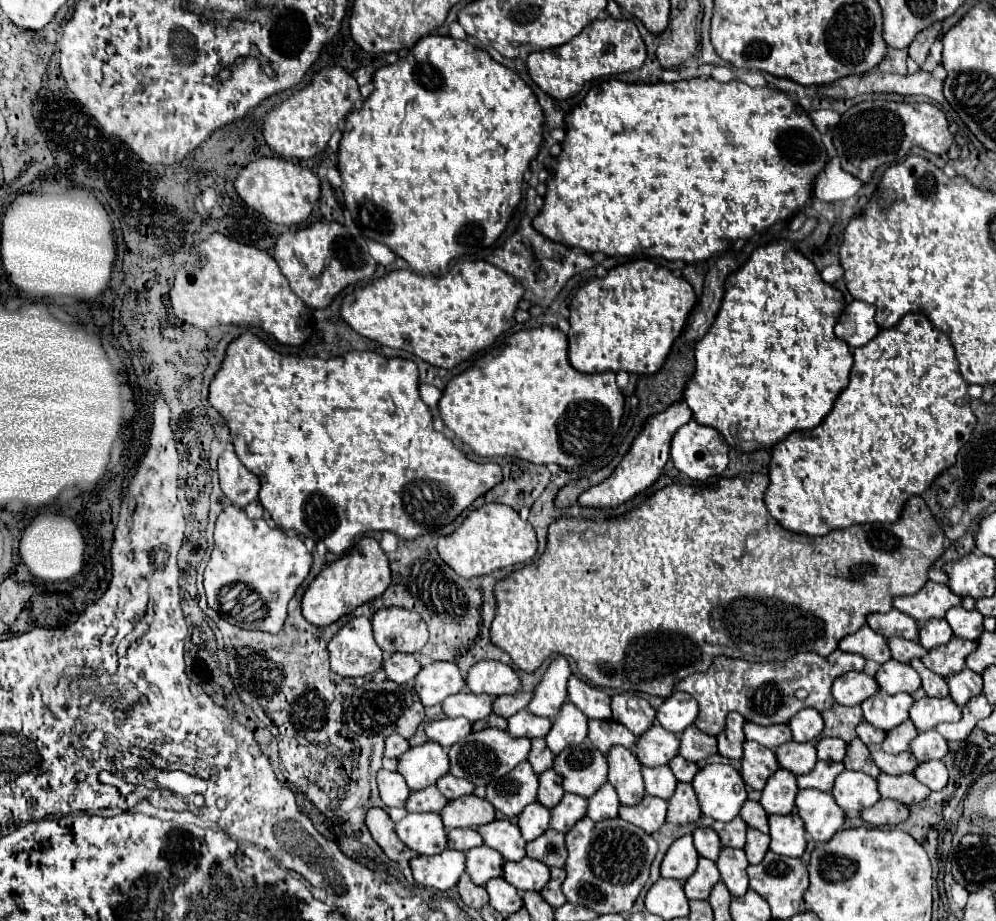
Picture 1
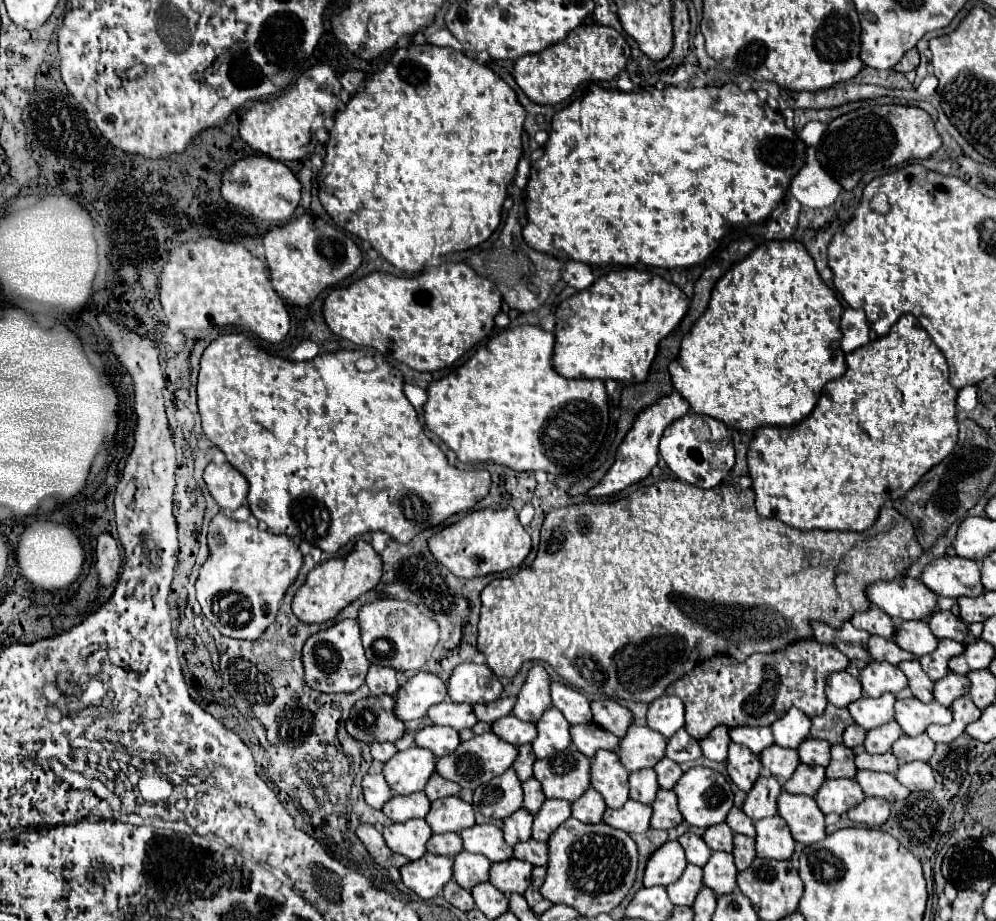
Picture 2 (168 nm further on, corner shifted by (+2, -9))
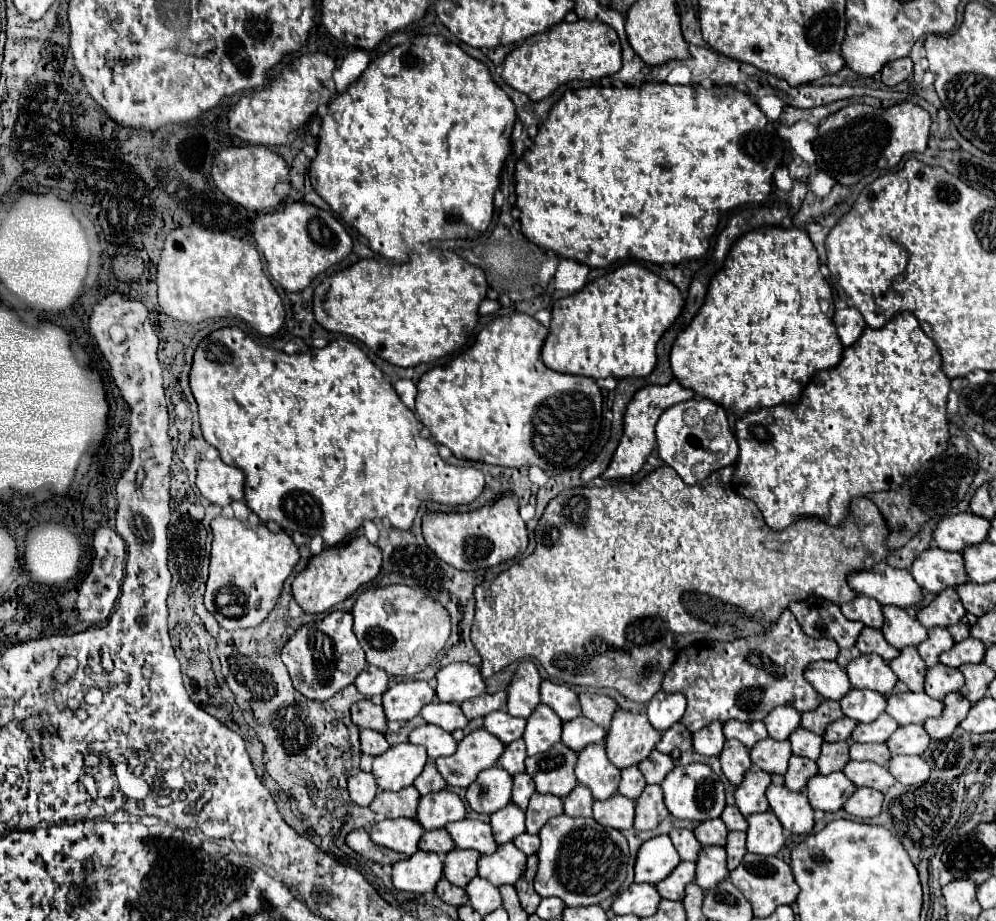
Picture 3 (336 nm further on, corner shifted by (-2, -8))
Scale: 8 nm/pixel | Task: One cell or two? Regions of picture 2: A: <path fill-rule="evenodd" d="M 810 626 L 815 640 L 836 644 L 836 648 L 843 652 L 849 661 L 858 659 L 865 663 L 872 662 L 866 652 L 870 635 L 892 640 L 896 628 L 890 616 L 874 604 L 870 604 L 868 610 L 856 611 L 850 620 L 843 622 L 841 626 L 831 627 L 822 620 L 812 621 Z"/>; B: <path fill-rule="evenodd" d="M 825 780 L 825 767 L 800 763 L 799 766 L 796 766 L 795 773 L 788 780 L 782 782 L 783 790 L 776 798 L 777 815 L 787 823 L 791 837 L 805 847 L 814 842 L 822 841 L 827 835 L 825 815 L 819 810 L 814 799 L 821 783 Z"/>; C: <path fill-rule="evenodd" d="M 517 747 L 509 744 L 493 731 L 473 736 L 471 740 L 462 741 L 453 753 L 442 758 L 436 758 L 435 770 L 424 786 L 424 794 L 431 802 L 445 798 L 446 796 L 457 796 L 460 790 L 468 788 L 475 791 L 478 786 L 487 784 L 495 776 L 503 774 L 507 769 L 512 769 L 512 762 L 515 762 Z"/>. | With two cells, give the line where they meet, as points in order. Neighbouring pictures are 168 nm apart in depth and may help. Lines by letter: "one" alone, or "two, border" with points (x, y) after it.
A: two, border (847, 621), (854, 627), (863, 629), (869, 635)
B: two, border (783, 790), (798, 794), (813, 797)
C: two, border (436, 771), (446, 779), (454, 781), (461, 788)

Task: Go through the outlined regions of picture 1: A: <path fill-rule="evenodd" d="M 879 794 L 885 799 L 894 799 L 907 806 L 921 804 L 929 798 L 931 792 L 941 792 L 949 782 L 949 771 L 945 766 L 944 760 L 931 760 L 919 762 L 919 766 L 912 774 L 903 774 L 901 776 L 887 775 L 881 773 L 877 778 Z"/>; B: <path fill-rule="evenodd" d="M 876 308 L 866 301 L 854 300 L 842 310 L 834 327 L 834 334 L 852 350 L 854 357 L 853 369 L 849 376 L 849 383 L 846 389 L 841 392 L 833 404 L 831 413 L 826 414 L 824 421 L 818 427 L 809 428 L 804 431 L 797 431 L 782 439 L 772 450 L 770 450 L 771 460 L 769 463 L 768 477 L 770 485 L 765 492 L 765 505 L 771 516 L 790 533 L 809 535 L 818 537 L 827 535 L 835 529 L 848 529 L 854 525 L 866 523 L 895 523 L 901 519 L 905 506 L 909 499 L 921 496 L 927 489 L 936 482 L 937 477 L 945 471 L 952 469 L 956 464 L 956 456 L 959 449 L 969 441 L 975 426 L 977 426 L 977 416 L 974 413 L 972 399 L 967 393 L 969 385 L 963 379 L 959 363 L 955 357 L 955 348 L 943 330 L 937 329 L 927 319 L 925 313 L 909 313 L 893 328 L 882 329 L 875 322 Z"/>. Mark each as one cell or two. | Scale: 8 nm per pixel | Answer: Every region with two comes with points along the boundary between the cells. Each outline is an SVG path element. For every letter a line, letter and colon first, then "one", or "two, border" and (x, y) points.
A: two, border (911, 774), (922, 783), (932, 791)
B: two, border (879, 329), (872, 339), (852, 350)

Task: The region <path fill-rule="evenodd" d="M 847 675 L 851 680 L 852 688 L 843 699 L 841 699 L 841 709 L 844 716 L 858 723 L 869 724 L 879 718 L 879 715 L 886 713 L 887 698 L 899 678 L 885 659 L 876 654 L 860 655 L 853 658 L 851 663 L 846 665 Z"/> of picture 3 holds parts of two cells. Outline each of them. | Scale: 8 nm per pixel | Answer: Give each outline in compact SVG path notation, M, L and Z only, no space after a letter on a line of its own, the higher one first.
M861 654L860 657L853 658L846 665L846 670L852 688L871 689L885 696L891 694L899 681L889 663L876 654Z
M851 688L840 704L844 716L856 721L856 724L869 724L886 713L887 698L871 689Z

